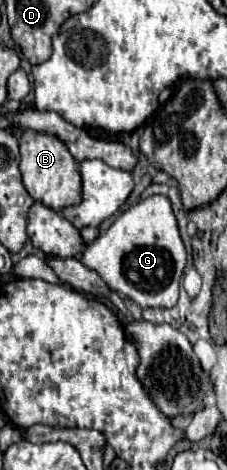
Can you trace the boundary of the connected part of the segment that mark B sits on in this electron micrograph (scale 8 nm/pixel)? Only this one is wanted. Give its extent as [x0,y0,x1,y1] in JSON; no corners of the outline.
[19,128,81,210]

